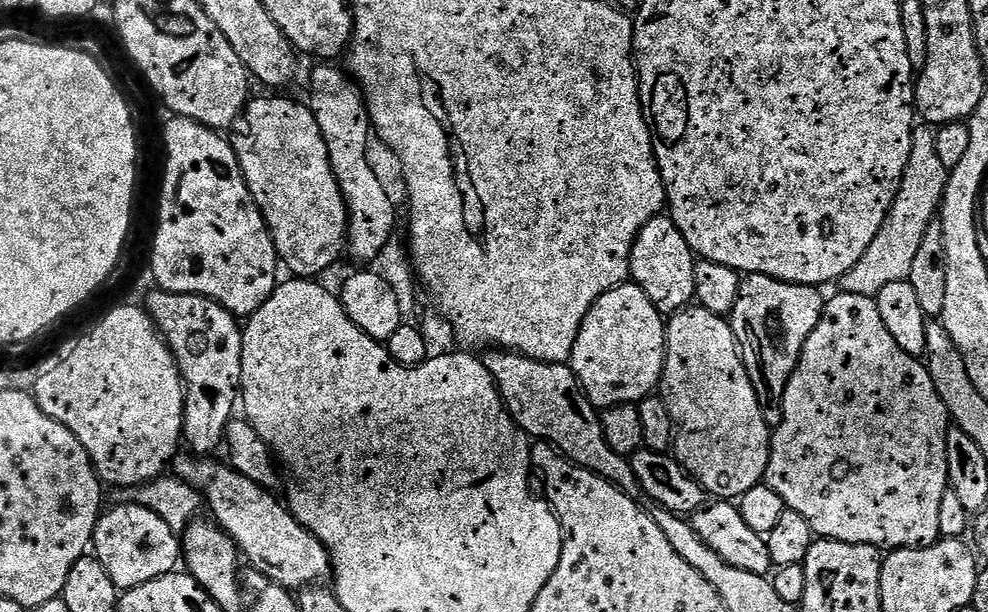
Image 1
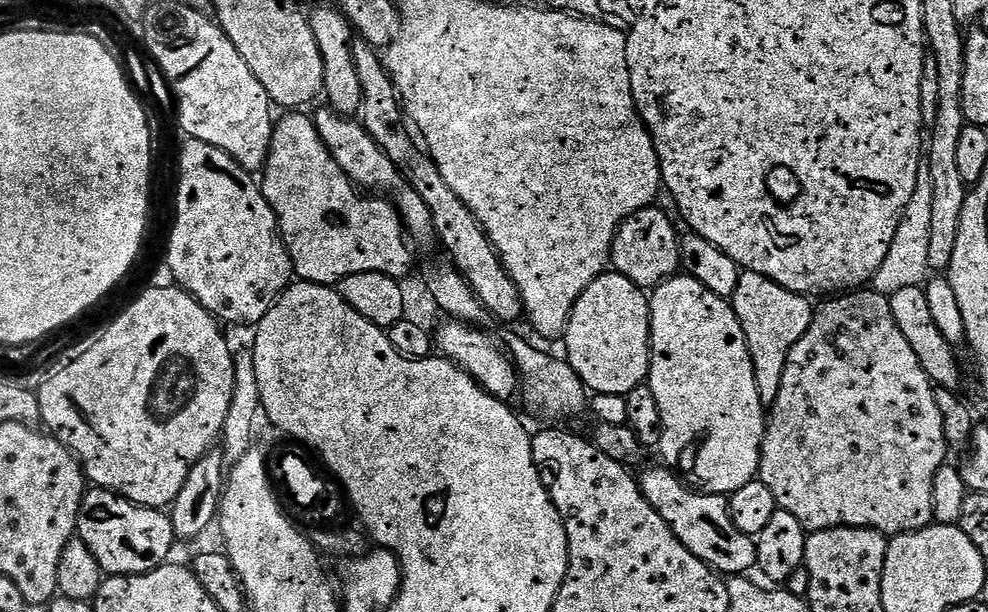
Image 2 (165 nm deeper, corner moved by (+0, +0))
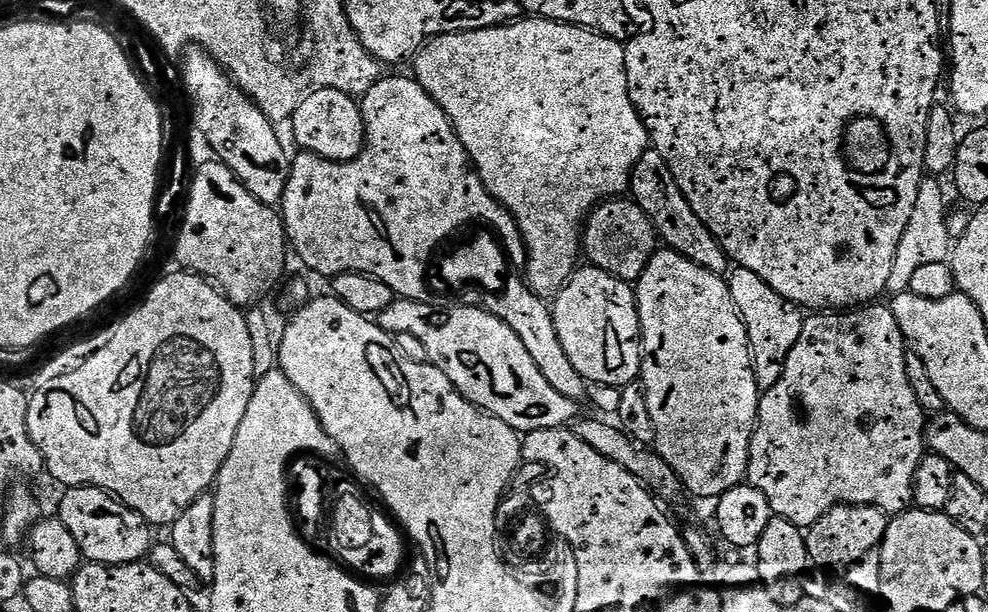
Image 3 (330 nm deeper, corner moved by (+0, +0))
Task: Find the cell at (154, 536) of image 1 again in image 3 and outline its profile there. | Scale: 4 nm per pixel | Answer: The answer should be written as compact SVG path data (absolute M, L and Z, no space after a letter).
M70 488L60 500L58 519L74 534L80 555L93 564L135 564L149 555L154 543L148 521L101 488Z

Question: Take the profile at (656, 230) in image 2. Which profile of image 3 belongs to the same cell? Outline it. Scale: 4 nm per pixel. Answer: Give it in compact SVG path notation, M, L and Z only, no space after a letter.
M608 198L596 205L588 213L587 221L582 229L582 248L589 256L591 263L619 280L635 282L646 270L650 258L658 251L658 233L652 227L652 220L631 198Z

